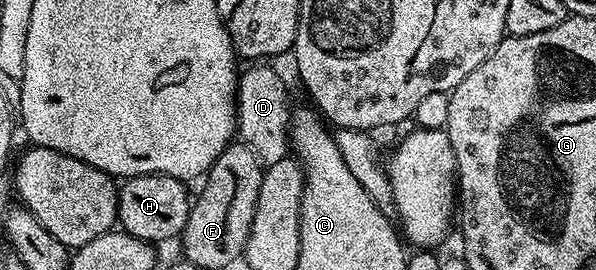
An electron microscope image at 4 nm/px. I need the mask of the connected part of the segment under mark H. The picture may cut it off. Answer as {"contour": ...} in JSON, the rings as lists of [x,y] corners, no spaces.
{"contour":[[[148,174],[131,176],[123,184],[118,188],[117,223],[121,231],[151,242],[181,237],[192,203],[191,197],[186,197],[187,185],[183,181],[171,176]]]}

